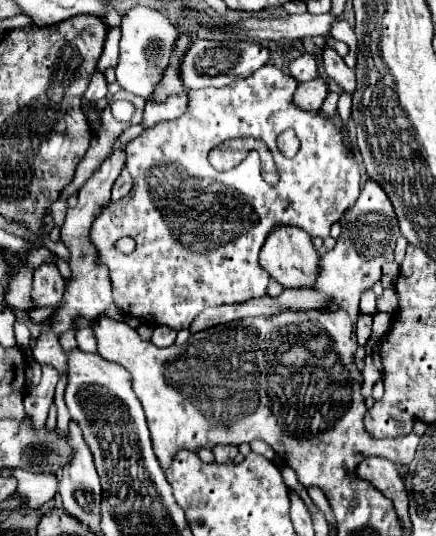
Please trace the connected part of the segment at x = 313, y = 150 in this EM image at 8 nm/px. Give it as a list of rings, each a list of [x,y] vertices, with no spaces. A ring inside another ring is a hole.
[[[264,66],[260,70],[256,70],[252,76],[244,78],[244,80],[236,80],[234,84],[230,86],[224,86],[224,88],[202,88],[202,90],[190,90],[188,92],[188,108],[186,112],[176,118],[176,120],[164,120],[164,122],[158,122],[156,126],[148,128],[144,134],[140,134],[138,138],[130,140],[130,150],[128,150],[128,172],[132,174],[134,178],[134,188],[132,192],[122,198],[120,202],[112,204],[110,210],[106,208],[92,224],[92,230],[90,230],[90,244],[96,248],[96,260],[98,264],[106,266],[108,272],[110,272],[110,282],[112,282],[112,296],[114,296],[114,304],[120,308],[120,312],[124,312],[126,316],[132,316],[132,318],[138,318],[142,320],[144,324],[154,324],[154,326],[168,326],[172,330],[184,330],[190,326],[190,322],[204,310],[204,308],[212,308],[212,306],[222,306],[222,304],[240,304],[240,302],[246,302],[246,300],[252,300],[256,296],[262,296],[266,294],[266,286],[270,282],[270,274],[264,272],[264,268],[260,266],[258,262],[258,254],[260,254],[260,248],[264,246],[266,238],[272,234],[274,228],[278,226],[296,226],[296,228],[302,228],[306,230],[310,236],[320,236],[320,238],[328,238],[330,236],[330,226],[334,222],[338,222],[342,218],[342,214],[358,200],[358,194],[360,194],[360,170],[358,170],[358,164],[356,160],[348,158],[346,156],[346,150],[344,150],[344,144],[342,144],[342,132],[340,128],[336,128],[328,118],[324,118],[320,112],[308,112],[308,110],[302,110],[294,104],[294,92],[296,92],[296,80],[292,76],[288,76],[286,72],[278,70],[276,66]],[[292,128],[300,140],[300,150],[294,158],[286,158],[280,154],[280,150],[276,148],[276,138],[278,134],[282,134],[284,130]],[[238,136],[252,136],[252,138],[258,138],[262,142],[268,144],[270,152],[274,154],[274,162],[276,162],[276,168],[280,172],[280,182],[276,186],[266,186],[266,182],[262,180],[262,176],[254,176],[252,172],[216,172],[210,162],[208,162],[208,152],[230,140],[230,138],[238,138]],[[124,236],[130,236],[136,240],[136,248],[132,254],[122,254],[118,248],[116,248],[116,240],[124,238]]]

